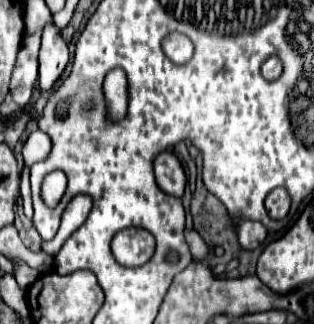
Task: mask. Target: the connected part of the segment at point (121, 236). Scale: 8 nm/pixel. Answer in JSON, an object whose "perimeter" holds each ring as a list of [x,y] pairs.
{"perimeter":[[[123,229],[113,237],[113,253],[119,259],[119,263],[133,265],[133,243],[135,243],[135,237],[129,245],[129,229]]]}

